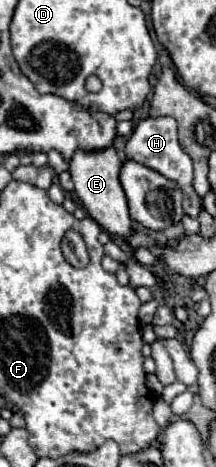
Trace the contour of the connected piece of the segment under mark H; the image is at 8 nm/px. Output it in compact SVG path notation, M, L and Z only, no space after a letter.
M148 117L144 121L140 121L134 129L134 133L130 135L128 143L126 143L126 159L138 161L154 171L158 171L160 175L176 181L184 193L184 213L190 217L196 217L200 211L200 197L192 187L192 161L190 157L180 149L178 143L178 131L176 131L176 121L172 117Z

